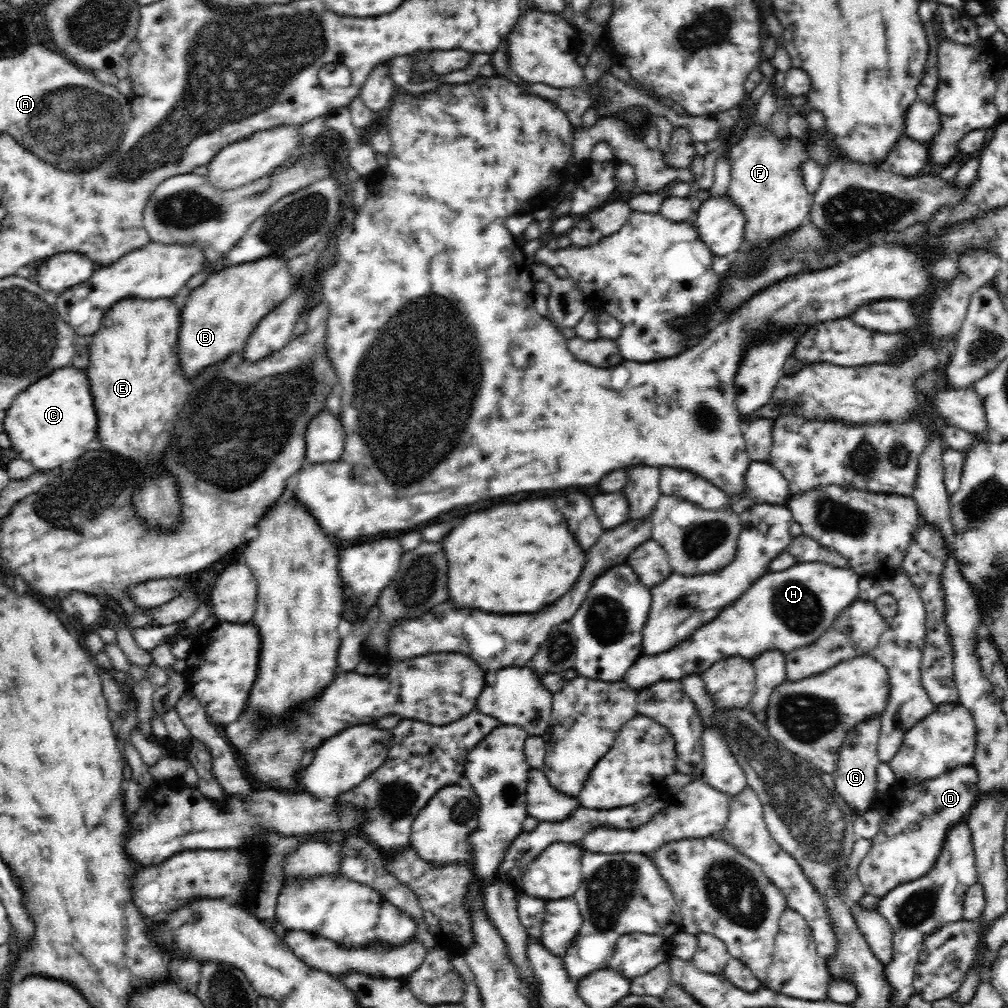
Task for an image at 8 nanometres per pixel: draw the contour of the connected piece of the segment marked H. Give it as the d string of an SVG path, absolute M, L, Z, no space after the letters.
M816 560L796 563L782 572L766 573L755 580L747 591L731 602L714 620L698 628L678 646L656 656L641 656L626 671L623 680L633 689L639 690L659 680L681 679L687 674L702 673L715 662L731 656L750 660L764 650L782 650L786 654L795 648L812 644L833 625L844 608L858 599L860 577L850 568L838 568Z

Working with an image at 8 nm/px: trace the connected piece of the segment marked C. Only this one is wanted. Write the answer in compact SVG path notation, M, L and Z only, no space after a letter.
M66 366L37 380L12 401L6 409L3 420L4 434L10 443L10 450L16 458L29 462L38 471L49 471L55 466L64 466L64 462L72 462L86 452L86 444L97 437L96 410L91 395L91 388L84 369Z

